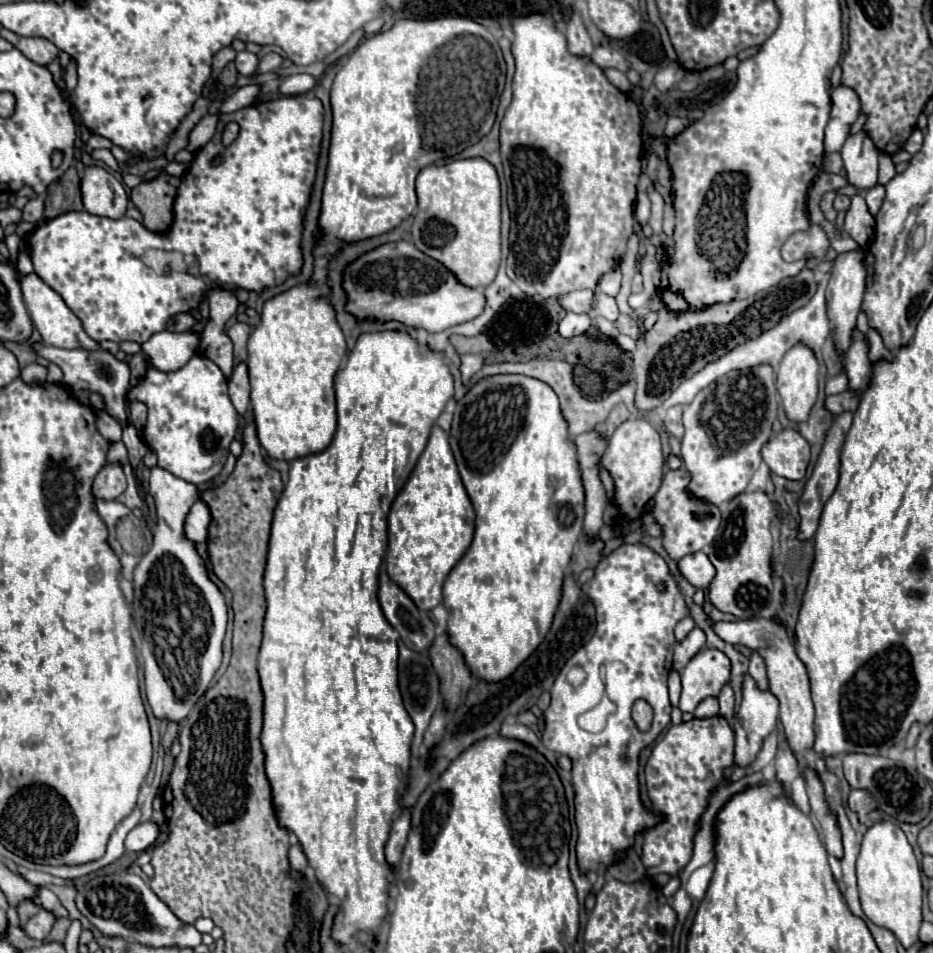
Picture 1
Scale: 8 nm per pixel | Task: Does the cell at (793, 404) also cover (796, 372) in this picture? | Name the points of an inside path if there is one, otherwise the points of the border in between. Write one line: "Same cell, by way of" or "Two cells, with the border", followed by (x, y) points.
Same cell, by way of (795, 390)

